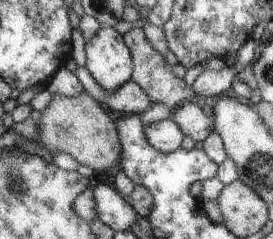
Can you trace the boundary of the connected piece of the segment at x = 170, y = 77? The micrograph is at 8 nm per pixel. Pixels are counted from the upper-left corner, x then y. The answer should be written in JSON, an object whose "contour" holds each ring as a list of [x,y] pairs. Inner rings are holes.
{"contour":[[[131,28],[125,31],[125,44],[131,49],[133,55],[133,82],[139,84],[141,88],[151,98],[153,103],[165,104],[165,106],[175,108],[180,102],[194,94],[193,86],[187,85],[184,79],[175,76],[172,66],[165,61],[164,57],[147,42],[145,32],[142,28]]]}

